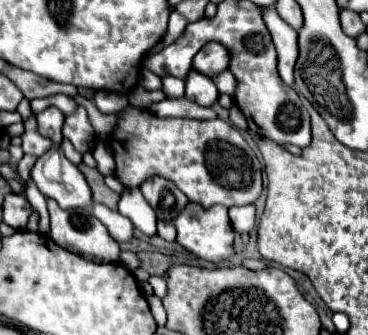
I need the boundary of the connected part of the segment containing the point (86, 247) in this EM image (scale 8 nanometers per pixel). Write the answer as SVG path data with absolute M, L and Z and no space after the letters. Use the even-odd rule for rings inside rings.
M49 199L47 203L49 203L49 213L51 213L51 239L59 247L91 261L101 261L101 263L119 261L119 251L121 251L119 243L111 239L111 235L107 233L107 227L89 209L61 209L57 207L55 199Z

